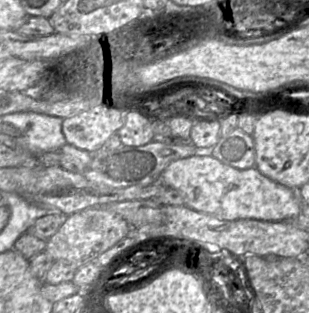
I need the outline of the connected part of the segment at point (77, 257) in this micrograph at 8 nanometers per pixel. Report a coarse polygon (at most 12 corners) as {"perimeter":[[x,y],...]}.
{"perimeter":[[93,206],[65,217],[46,242],[77,269],[122,240],[130,225]]}

